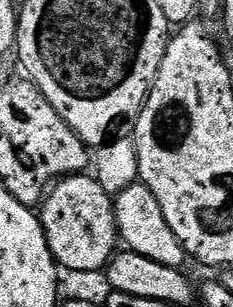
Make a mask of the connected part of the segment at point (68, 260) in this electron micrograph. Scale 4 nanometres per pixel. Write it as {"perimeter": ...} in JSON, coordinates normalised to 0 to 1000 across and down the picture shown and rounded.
{"perimeter":[[[382,564],[296,570],[283,583],[249,583],[236,606],[197,632],[167,674],[167,710],[219,824],[245,844],[249,873],[296,883],[433,883],[446,886],[489,831],[511,818],[502,762],[502,678],[489,638],[425,603],[425,590]]]}

